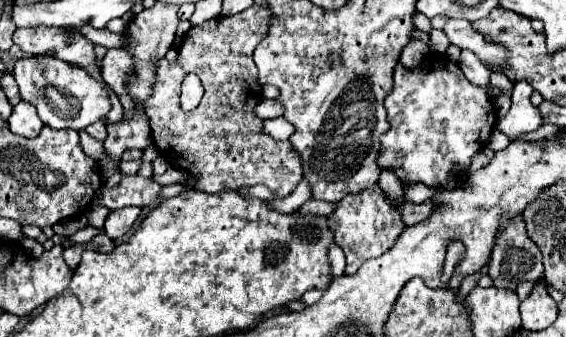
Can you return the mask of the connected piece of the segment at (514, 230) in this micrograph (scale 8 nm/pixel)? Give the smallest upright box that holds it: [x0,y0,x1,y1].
[488,215,544,291]

